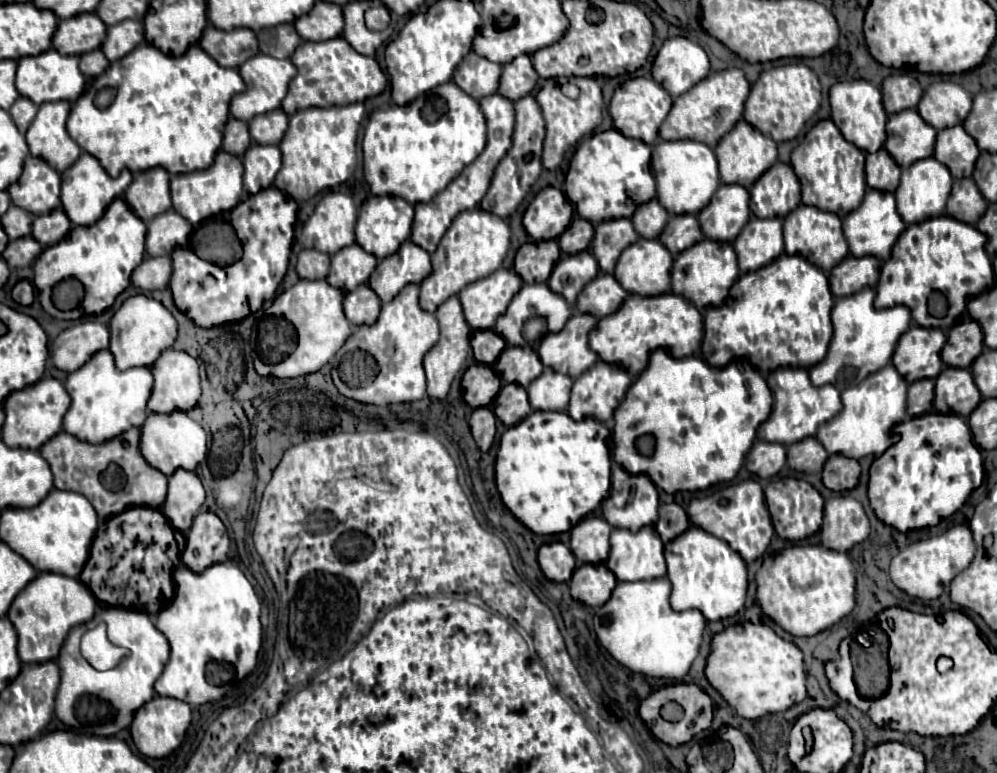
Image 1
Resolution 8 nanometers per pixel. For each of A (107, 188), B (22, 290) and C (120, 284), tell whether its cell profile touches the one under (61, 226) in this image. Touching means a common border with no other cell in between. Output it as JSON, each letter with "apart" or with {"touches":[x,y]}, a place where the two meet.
{"A":{"touches":[67,215]},"B":"apart","C":{"touches":[60,240]}}

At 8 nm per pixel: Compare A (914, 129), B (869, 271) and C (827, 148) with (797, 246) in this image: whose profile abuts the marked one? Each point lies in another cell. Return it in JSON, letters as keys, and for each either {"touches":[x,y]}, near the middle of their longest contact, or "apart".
{"A":"apart","B":{"touches":[838,264]},"C":{"touches":[822,209]}}

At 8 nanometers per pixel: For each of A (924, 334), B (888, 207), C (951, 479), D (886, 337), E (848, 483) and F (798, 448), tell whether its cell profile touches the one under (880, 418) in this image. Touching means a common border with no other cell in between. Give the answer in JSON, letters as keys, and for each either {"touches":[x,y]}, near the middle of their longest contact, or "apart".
{"A":{"touches":[900,373]},"B":"apart","C":{"touches":[893,438]},"D":{"touches":[865,377]},"E":{"touches":[845,456]},"F":{"touches":[822,445]}}

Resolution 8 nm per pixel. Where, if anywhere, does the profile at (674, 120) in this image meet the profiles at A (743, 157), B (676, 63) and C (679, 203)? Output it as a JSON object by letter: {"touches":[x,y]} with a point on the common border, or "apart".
{"A":{"touches":[726,132]},"B":{"touches":[692,86]},"C":{"touches":[688,139]}}

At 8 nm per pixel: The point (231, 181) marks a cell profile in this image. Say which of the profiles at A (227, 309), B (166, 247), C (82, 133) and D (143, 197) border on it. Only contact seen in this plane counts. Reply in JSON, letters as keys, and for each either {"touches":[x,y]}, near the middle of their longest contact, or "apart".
{"A":{"touches":[235,205]},"B":{"touches":[183,217]},"C":{"touches":[198,169]},"D":{"touches":[170,192]}}

